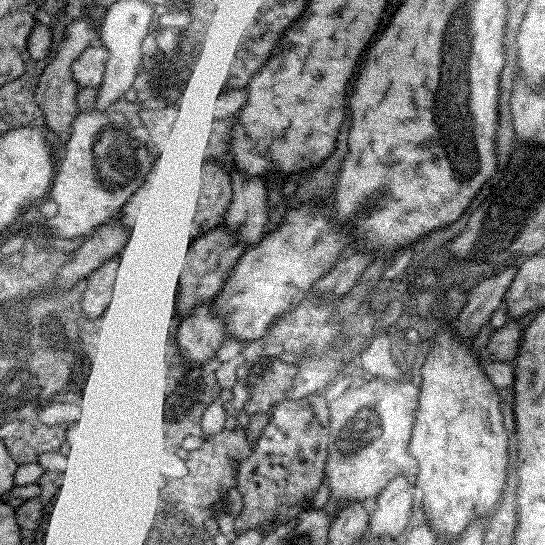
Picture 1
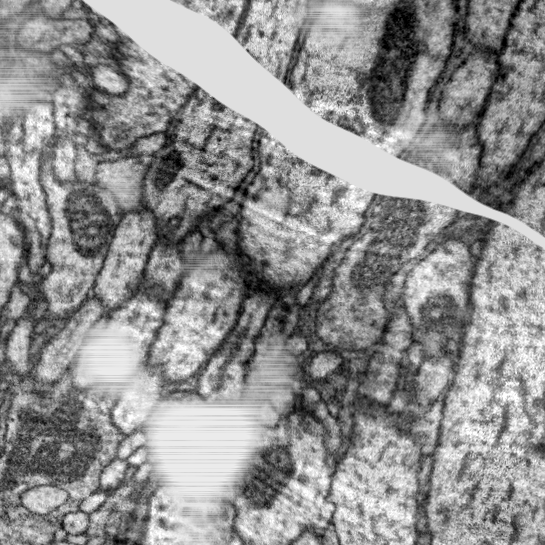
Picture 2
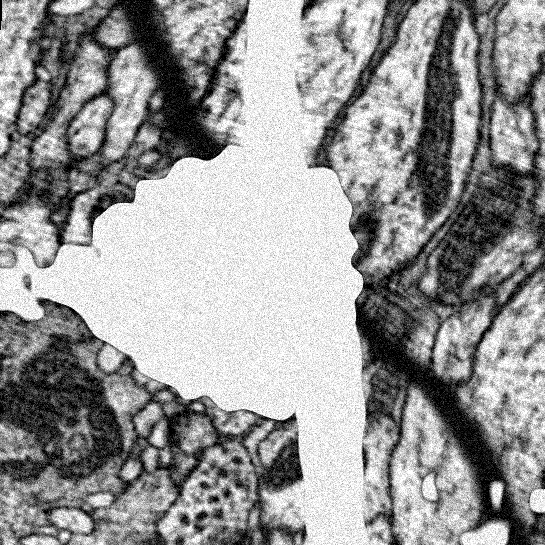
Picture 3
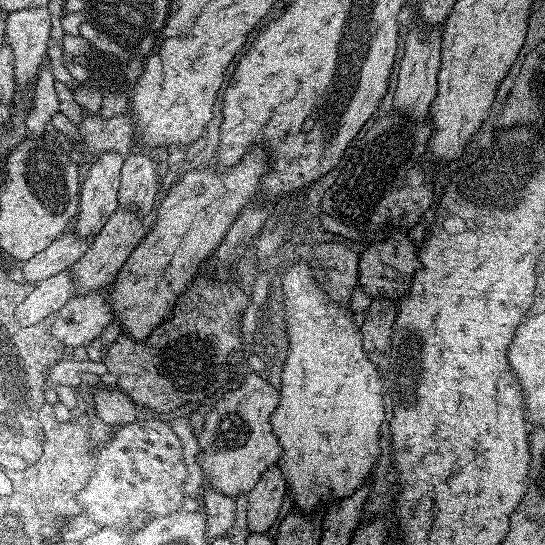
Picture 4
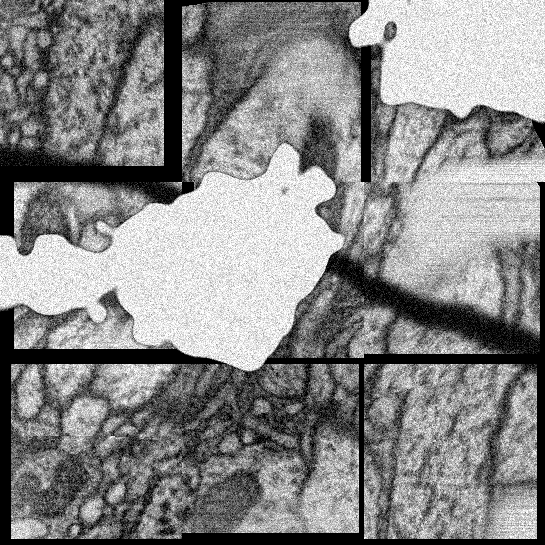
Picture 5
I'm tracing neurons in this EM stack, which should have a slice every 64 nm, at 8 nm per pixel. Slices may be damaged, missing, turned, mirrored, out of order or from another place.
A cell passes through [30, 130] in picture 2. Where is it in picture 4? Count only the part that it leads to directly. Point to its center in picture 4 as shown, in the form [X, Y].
[0, 80]

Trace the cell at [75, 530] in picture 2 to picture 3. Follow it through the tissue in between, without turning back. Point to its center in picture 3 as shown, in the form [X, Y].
[72, 519]

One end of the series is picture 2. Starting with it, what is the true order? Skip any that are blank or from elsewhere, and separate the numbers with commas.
2, 5, 1, 3, 4

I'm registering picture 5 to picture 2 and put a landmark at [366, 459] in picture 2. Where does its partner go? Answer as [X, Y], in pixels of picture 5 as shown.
[337, 481]

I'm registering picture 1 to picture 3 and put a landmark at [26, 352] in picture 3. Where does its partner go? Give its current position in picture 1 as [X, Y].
[9, 283]

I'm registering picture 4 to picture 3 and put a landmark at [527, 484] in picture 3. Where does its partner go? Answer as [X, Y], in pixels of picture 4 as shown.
[490, 366]

